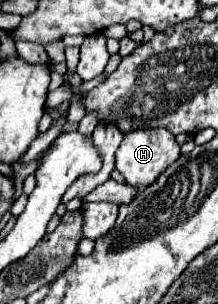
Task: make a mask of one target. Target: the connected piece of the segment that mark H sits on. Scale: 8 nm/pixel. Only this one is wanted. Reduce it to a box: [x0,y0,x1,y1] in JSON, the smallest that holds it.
[115,128,181,188]

